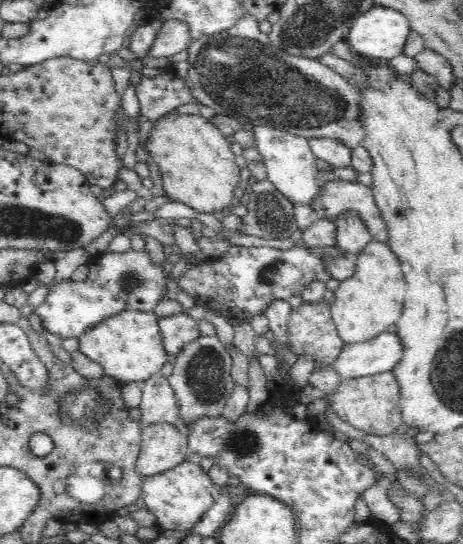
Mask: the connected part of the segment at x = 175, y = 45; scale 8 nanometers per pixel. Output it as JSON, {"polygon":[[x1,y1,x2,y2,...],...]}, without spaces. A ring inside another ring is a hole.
{"polygon":[[164,22,150,47,148,56,169,58,188,49,189,42,188,28,183,22]]}

